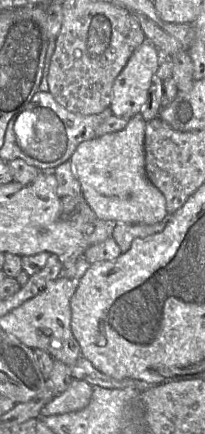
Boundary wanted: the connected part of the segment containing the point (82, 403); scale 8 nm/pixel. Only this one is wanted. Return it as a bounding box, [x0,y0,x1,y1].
[40,379,93,417]

